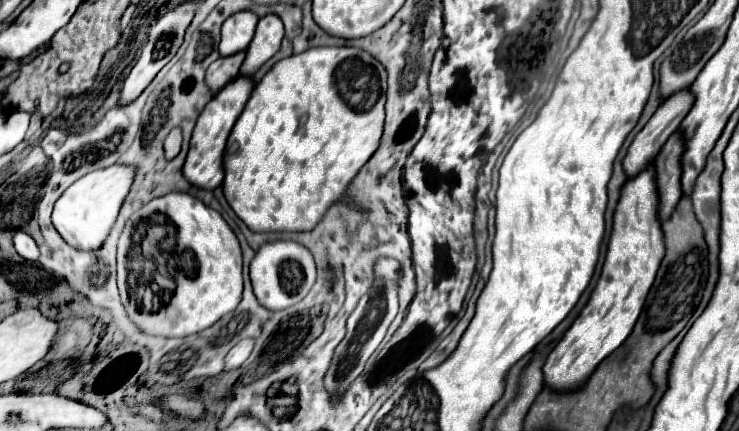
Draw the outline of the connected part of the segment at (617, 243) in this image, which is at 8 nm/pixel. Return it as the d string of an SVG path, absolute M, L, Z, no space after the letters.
M645 171L639 175L639 179L629 179L623 185L601 277L587 305L581 309L579 317L573 321L543 365L543 381L547 387L555 391L579 389L587 383L595 367L631 335L663 253L665 247L661 223L655 219L655 185L651 183L651 171Z

